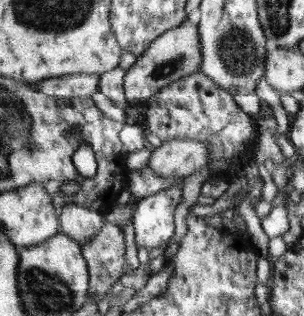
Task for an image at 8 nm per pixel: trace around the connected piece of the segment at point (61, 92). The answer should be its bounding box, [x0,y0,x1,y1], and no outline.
[36,74,101,98]

